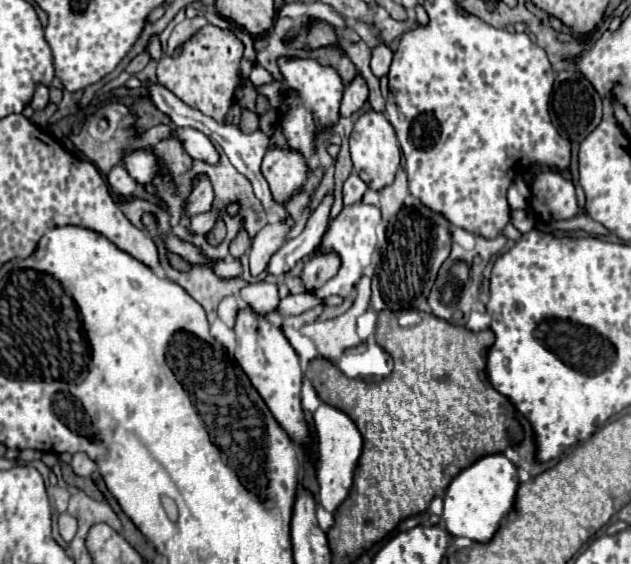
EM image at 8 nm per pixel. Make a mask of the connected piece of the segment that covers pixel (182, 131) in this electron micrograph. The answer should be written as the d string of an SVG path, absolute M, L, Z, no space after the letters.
M174 127L172 135L182 143L184 151L192 159L202 159L202 161L208 161L210 165L218 163L218 153L216 153L214 145L210 143L210 139L202 131L190 129L190 127Z

